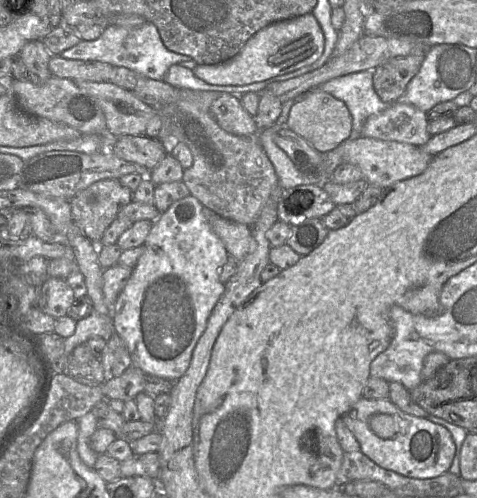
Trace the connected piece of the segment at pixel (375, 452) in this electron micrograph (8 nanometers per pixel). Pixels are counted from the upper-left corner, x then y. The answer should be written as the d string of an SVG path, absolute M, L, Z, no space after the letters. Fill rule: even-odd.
M361 397L341 418L359 442L360 451L384 469L417 479L435 478L450 469L456 446L449 430L426 418L403 412L388 397L383 399ZM374 414L390 414L394 418L393 437L381 438L370 429L369 419Z

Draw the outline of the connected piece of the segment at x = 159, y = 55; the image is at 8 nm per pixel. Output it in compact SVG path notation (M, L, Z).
M145 21L139 27L124 27L111 23L97 39L80 40L59 56L65 59L100 61L114 67L125 67L145 78L158 81L164 79L167 70L172 65L179 64L181 61L193 61L190 56L168 50L162 42L157 27L149 21Z

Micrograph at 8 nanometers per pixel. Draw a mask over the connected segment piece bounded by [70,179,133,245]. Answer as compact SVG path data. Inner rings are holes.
M104 179L78 192L70 200L70 204L74 222L93 243L98 245L105 230L116 219L119 211L132 200L133 192L124 187L119 179Z

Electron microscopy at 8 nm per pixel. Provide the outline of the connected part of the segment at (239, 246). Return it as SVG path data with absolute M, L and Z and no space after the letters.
M204 207L204 215L230 256L239 262L252 253L255 240L250 226L226 219L207 207Z

